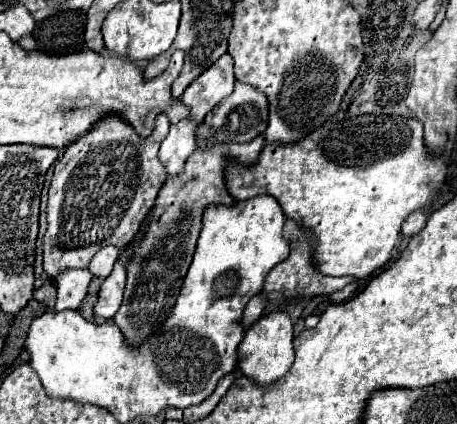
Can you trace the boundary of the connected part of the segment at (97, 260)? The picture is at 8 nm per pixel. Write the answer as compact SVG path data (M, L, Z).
M107 246L107 248L101 248L93 260L89 262L89 270L93 276L99 276L99 278L107 278L113 270L113 264L115 260L119 258L119 248L115 246Z

